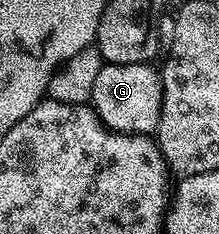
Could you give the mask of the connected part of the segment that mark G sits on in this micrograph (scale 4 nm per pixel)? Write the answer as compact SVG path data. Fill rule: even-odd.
M147 62L138 64L105 64L98 72L90 105L104 125L120 134L151 135L158 128L162 112L160 70Z

